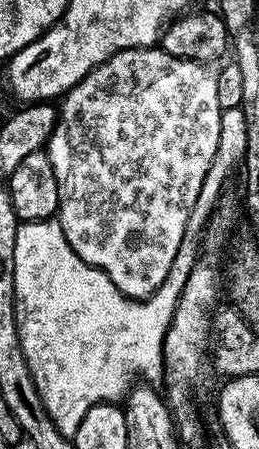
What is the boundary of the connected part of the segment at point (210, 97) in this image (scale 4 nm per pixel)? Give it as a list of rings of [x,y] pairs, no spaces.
[[[160,46],[125,48],[112,54],[112,58],[100,62],[100,66],[96,66],[87,76],[80,78],[80,82],[76,82],[76,86],[72,86],[72,90],[68,90],[57,105],[58,121],[44,149],[50,156],[52,170],[56,170],[57,222],[64,230],[64,238],[68,238],[72,250],[80,254],[84,262],[108,274],[114,285],[131,300],[146,299],[160,287],[164,278],[168,278],[168,270],[172,270],[172,258],[176,258],[176,250],[180,250],[180,242],[184,238],[184,230],[188,226],[192,206],[196,206],[196,194],[200,194],[200,186],[204,186],[204,174],[208,174],[208,166],[212,166],[212,158],[216,158],[222,117],[222,109],[216,94],[218,71],[217,67],[200,60],[176,58]]]

